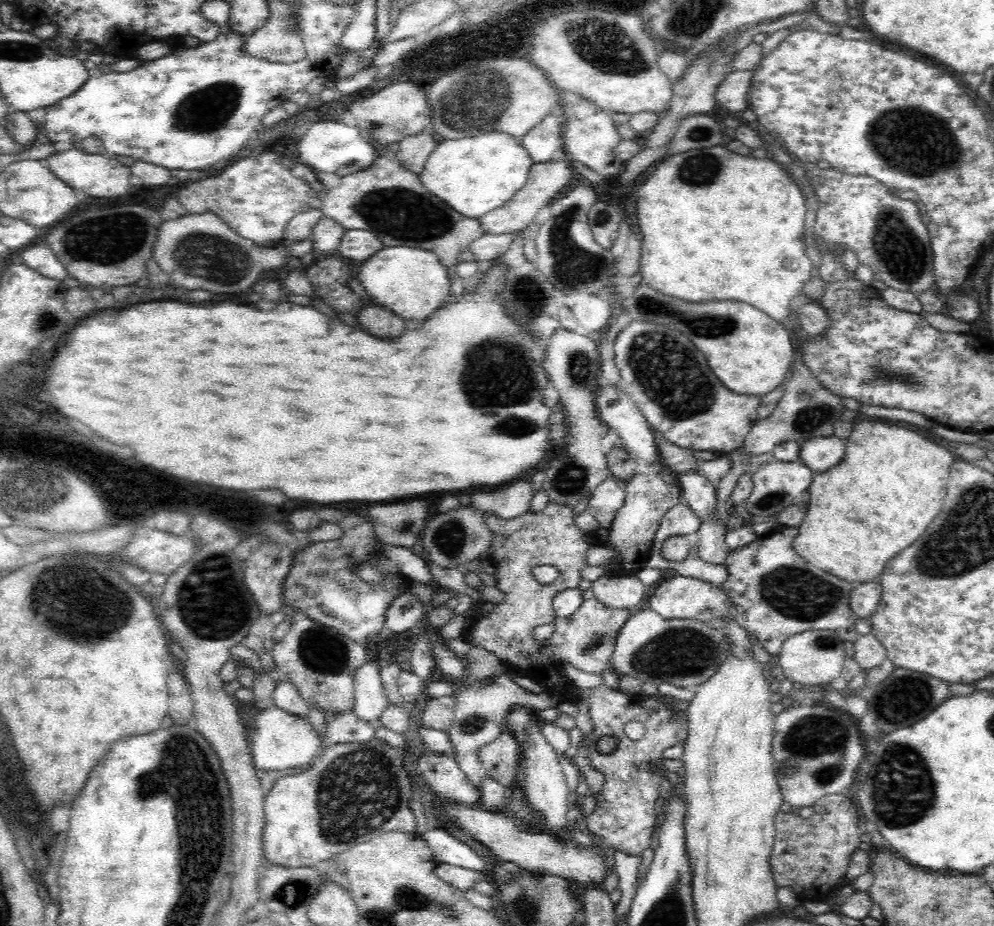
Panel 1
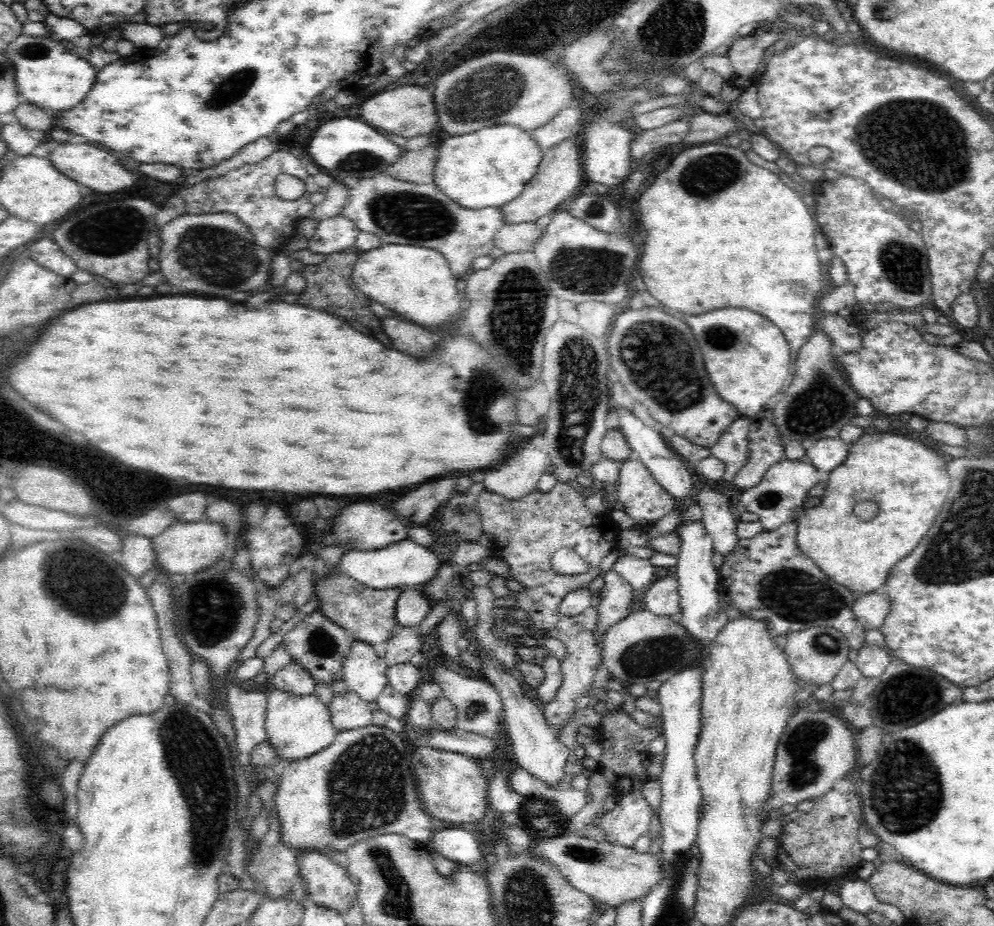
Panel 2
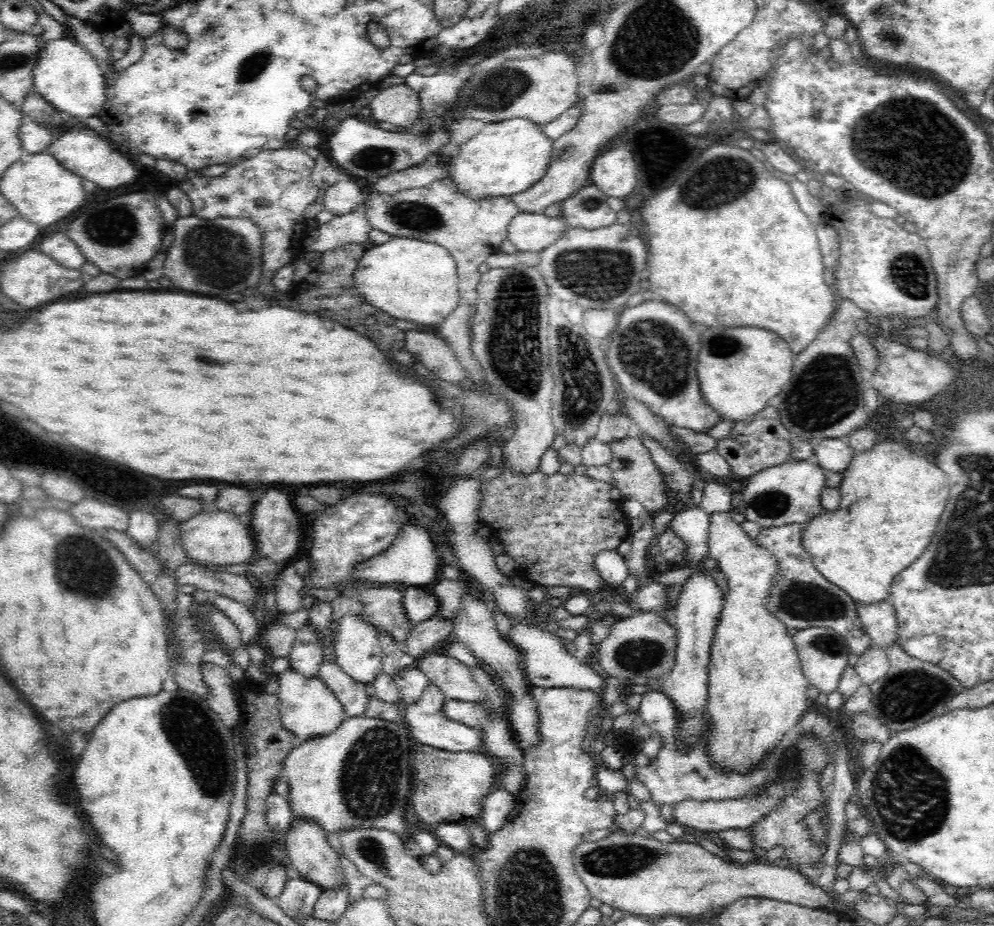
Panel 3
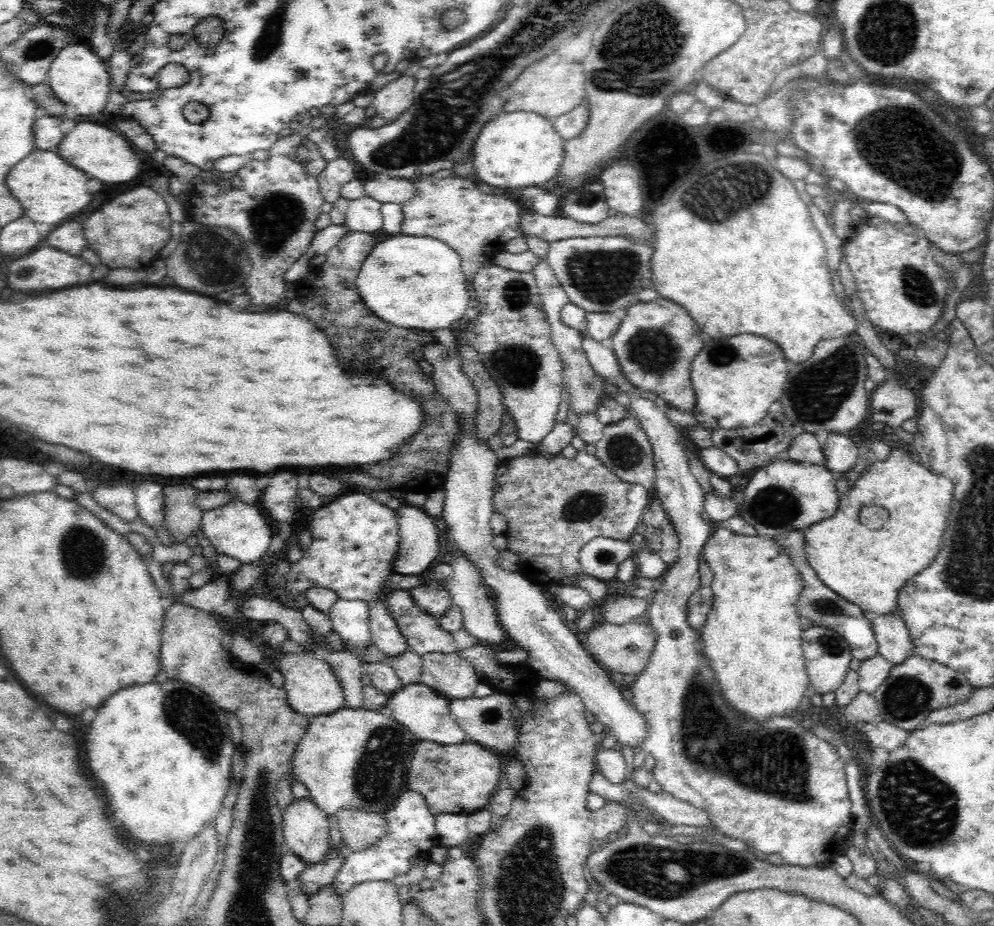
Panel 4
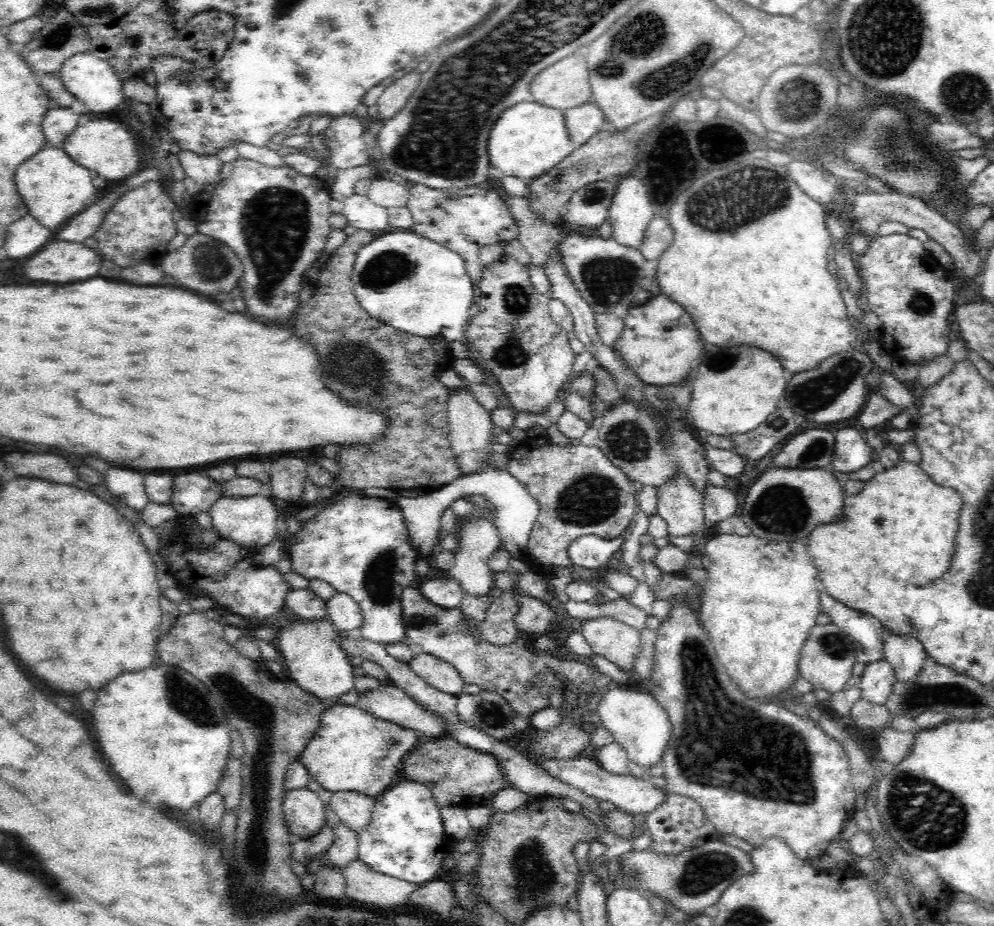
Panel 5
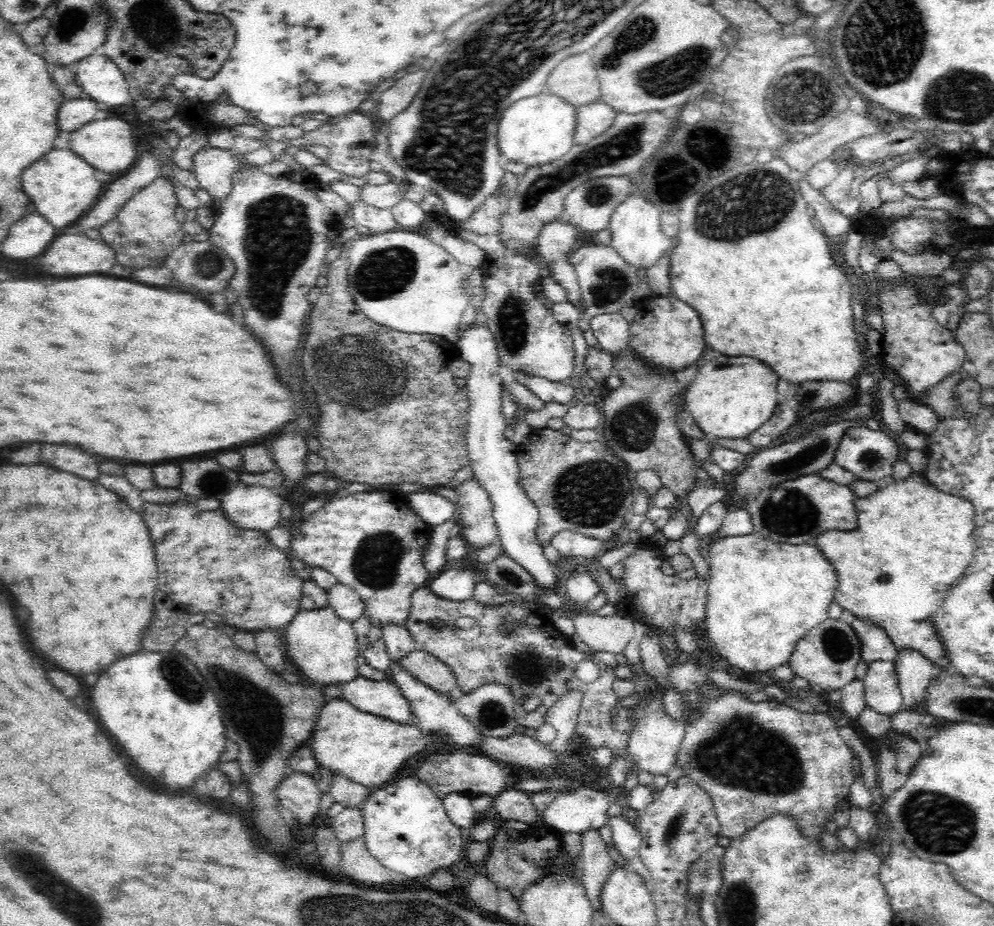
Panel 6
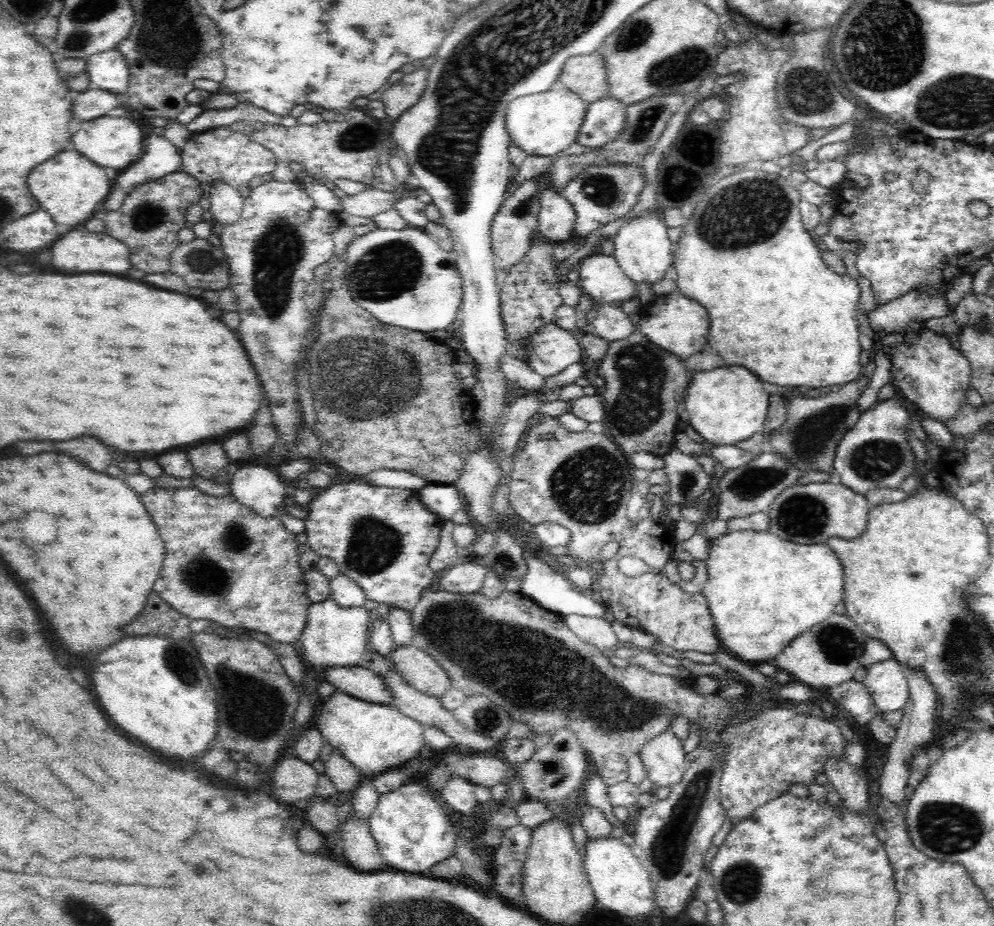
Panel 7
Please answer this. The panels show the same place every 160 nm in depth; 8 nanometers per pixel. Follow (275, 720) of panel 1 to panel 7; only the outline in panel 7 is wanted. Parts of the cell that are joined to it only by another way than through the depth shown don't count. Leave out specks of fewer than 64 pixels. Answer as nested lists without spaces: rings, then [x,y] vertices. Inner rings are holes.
[[[334,598],[313,603],[308,608],[307,624],[297,648],[302,660],[322,670],[324,667],[356,666],[364,656],[369,642],[371,614],[364,606],[342,607]]]

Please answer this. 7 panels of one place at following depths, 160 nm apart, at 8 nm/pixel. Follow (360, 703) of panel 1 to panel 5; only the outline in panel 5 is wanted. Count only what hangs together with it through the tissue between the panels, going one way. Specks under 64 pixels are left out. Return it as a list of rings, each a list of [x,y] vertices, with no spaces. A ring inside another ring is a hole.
[[[337,592],[328,600],[326,608],[327,619],[338,631],[358,629],[364,624],[361,608],[348,594]]]

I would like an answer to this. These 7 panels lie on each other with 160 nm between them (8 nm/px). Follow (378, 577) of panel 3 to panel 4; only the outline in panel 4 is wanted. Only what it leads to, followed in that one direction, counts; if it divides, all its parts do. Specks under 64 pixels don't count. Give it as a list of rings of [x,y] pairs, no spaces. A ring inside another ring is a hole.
[[[402,505],[395,510],[399,522],[399,552],[395,572],[421,576],[436,563],[440,534],[423,507]]]

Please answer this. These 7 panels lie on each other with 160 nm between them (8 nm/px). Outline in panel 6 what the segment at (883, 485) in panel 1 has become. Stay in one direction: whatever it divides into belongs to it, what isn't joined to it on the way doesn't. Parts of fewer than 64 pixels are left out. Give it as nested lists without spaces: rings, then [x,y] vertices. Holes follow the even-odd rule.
[[[912,472],[906,480],[895,480],[895,483],[872,492],[866,498],[856,498],[854,507],[858,511],[858,528],[856,530],[826,531],[818,534],[813,543],[822,550],[825,558],[834,566],[838,574],[838,587],[833,602],[850,611],[862,621],[870,621],[884,629],[895,644],[896,650],[917,650],[934,664],[946,658],[946,647],[942,637],[929,618],[914,618],[912,610],[904,600],[912,594],[918,596],[914,586],[932,584],[932,592],[944,592],[956,584],[974,558],[976,541],[974,541],[974,505],[955,494],[938,490],[924,475],[924,472]]]

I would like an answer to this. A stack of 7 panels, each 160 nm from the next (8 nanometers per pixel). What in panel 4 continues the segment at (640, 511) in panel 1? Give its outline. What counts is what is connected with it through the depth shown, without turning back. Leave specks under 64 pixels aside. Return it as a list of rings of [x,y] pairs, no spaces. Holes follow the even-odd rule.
[[[630,415],[618,422],[607,424],[603,428],[602,438],[595,444],[595,455],[606,465],[606,468],[616,473],[624,482],[645,486],[653,491],[656,484],[657,472],[653,446],[648,434],[642,428],[640,421]]]

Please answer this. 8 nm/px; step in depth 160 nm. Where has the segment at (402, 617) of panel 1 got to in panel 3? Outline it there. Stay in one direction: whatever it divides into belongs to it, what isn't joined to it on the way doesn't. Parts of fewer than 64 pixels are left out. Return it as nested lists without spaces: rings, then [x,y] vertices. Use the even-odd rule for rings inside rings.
[[[408,586],[403,592],[403,605],[406,617],[414,626],[433,618],[440,606],[435,595],[428,590],[422,590],[421,586]]]

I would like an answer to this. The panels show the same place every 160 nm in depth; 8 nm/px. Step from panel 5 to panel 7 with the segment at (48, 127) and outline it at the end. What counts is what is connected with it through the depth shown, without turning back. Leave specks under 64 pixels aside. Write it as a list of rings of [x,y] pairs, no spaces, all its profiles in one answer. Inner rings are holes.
[[[102,88],[88,89],[82,92],[72,106],[72,118],[89,121],[96,117],[101,117],[112,108],[122,108],[127,100],[123,96],[118,96],[114,92]]]

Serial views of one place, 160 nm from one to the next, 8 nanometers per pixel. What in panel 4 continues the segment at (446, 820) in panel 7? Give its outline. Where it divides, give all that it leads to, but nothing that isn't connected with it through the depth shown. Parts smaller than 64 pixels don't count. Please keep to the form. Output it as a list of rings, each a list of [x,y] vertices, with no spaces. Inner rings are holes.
[[[414,790],[402,791],[382,817],[387,820],[386,838],[382,838],[377,845],[370,845],[367,849],[346,853],[342,868],[338,870],[332,884],[340,898],[356,883],[390,880],[395,876],[408,874],[412,860],[428,859],[430,850],[440,844],[436,833],[435,816],[428,809],[426,799]]]

